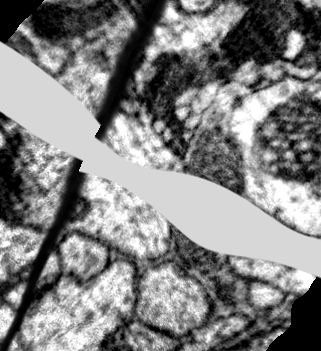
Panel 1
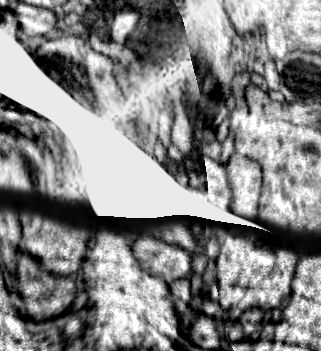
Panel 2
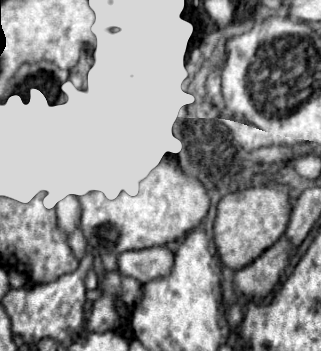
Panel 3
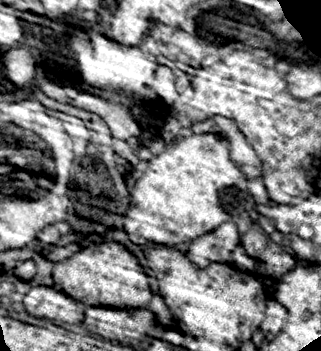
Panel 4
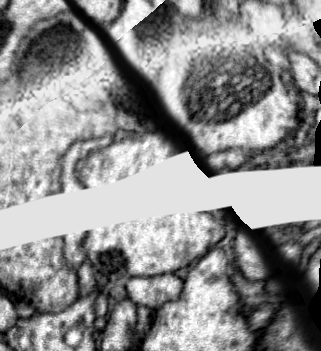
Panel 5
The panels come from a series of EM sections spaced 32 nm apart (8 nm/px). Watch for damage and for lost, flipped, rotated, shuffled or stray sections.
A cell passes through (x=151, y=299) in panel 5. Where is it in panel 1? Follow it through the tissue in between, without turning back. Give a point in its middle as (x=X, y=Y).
(x=85, y=258)

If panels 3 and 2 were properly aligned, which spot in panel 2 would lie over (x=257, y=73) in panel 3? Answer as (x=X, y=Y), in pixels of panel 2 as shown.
(x=83, y=98)

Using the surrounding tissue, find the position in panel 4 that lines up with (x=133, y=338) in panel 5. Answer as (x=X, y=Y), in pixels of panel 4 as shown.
(x=261, y=271)

